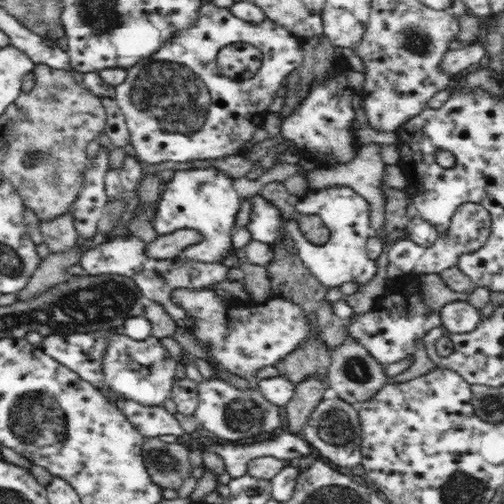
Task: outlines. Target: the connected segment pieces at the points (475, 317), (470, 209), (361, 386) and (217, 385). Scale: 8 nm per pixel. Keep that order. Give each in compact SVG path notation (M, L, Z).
M454 301L446 304L439 312L441 326L452 334L473 331L482 316L468 301Z
M467 202L459 206L451 220L450 227L445 235L439 235L432 246L425 247L416 244L412 239L398 239L391 242L388 249L388 258L394 262L405 274L440 274L442 270L448 270L457 266L462 254L473 253L486 245L491 233L491 216L482 205Z
M346 335L345 341L331 351L331 362L327 370L326 380L334 388L340 399L350 403L361 403L372 398L384 385L393 382L386 374L386 367L378 363L352 335Z
M212 378L203 380L199 384L198 390L199 400L194 415L206 430L214 432L222 440L235 443L250 436L274 432L276 428L282 426L280 407L276 403L268 401L268 398L264 397L264 394L260 393L255 385L251 389L241 390L226 381Z

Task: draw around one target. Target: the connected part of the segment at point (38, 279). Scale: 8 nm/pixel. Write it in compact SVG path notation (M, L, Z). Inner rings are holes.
M78 240L77 243L68 250L59 253L50 253L45 259L40 261L34 274L28 278L27 285L15 293L13 296L18 300L30 300L36 294L66 282L72 277L68 273L68 268L80 262L80 256L88 250L88 246L84 246L84 240Z

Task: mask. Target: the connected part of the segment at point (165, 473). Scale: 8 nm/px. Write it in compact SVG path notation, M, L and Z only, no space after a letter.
M145 437L142 450L144 466L152 481L161 487L176 491L186 478L190 478L193 468L186 446L177 442L166 443L158 437Z

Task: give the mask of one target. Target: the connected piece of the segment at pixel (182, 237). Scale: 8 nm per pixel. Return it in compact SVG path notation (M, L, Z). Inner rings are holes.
M181 229L172 234L157 236L152 242L145 244L145 254L154 260L177 258L182 249L200 241L201 234L191 229Z

